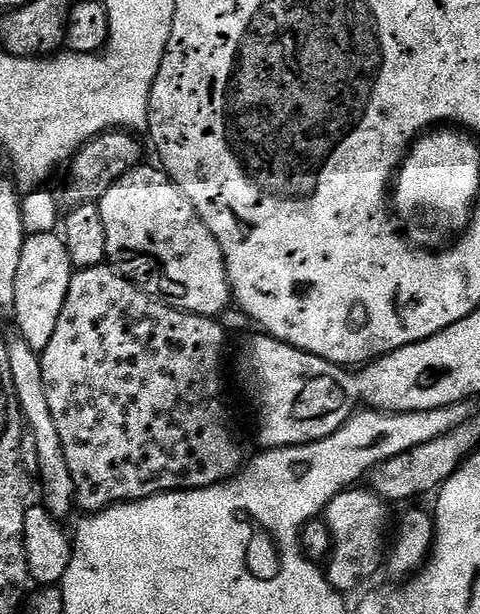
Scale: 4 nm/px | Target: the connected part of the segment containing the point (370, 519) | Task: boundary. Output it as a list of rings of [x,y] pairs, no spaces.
[[[348,488],[329,500],[325,521],[331,533],[331,556],[325,563],[329,584],[344,596],[367,582],[379,569],[384,569],[385,555],[389,550],[387,525],[391,522],[392,507],[370,488]]]

